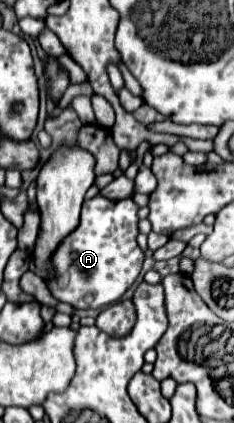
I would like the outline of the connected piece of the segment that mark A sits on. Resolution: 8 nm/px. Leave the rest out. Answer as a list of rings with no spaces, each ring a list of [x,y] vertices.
[[[101,195],[83,203],[81,225],[53,255],[55,277],[47,285],[57,301],[69,303],[75,309],[101,309],[115,303],[133,285],[145,259],[135,241],[139,233],[137,209],[133,199],[109,201]]]

